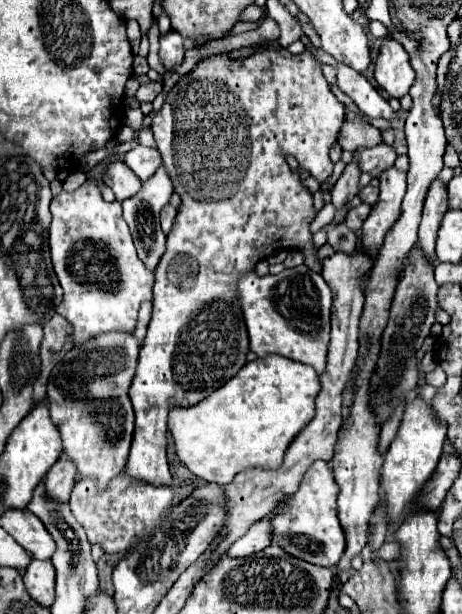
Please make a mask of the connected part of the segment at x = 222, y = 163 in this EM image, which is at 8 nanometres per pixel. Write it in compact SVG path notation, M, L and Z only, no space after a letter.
M260 41L258 47L256 53L244 59L230 59L228 53L202 57L196 67L180 77L168 91L162 109L152 119L158 151L162 153L174 191L182 199L172 231L168 233L166 253L156 267L154 311L130 387L136 427L124 473L152 485L174 487L166 461L166 419L172 405L194 405L202 401L246 365L248 331L238 303L238 275L252 271L254 265L266 259L274 249L294 247L304 255L306 267L316 273L322 271L310 233L310 223L316 217L312 193L300 175L288 167L284 153L292 153L300 169L310 171L318 181L328 179L334 169L328 151L336 143L344 123L344 107L330 91L322 63L316 61L312 51L306 49L300 55L292 55L288 49L268 49L266 41Z

